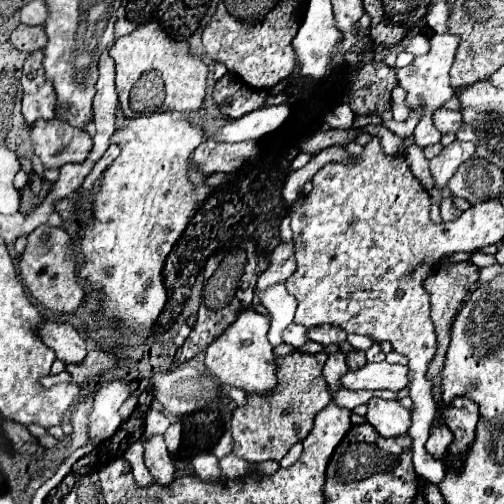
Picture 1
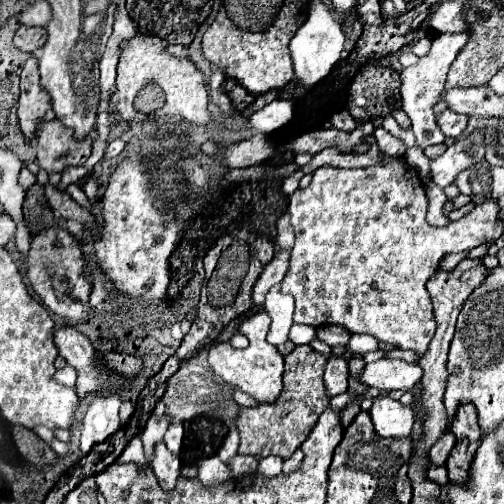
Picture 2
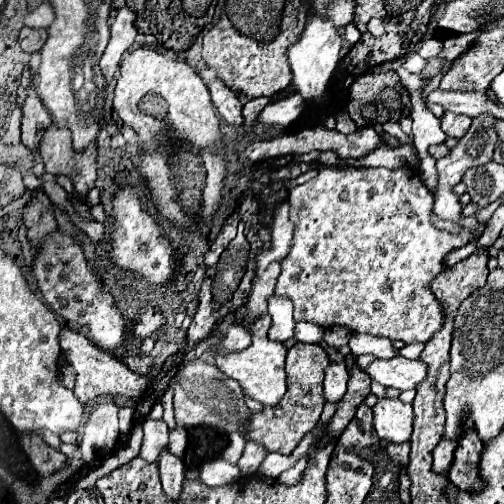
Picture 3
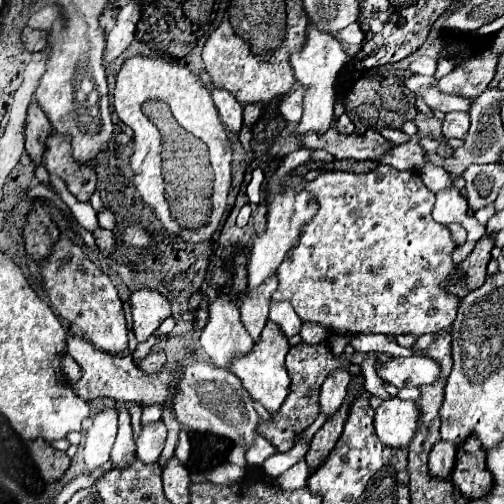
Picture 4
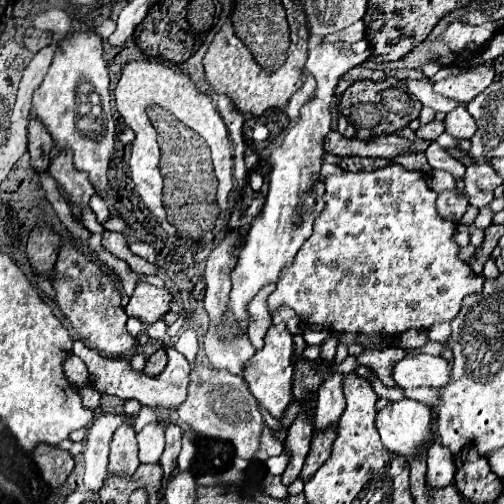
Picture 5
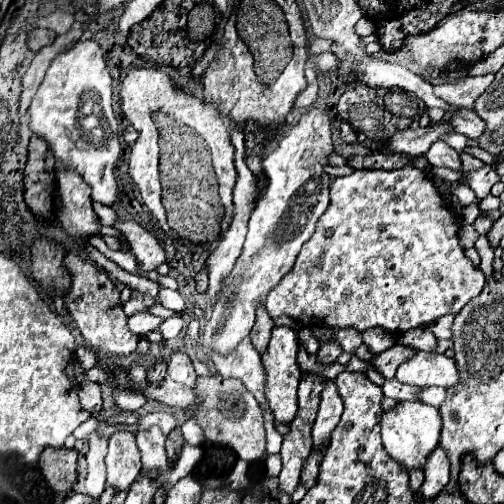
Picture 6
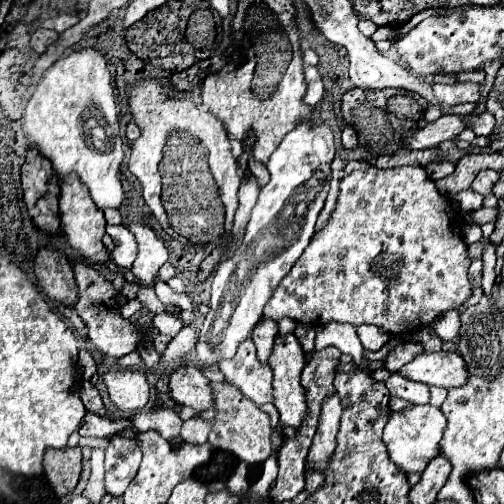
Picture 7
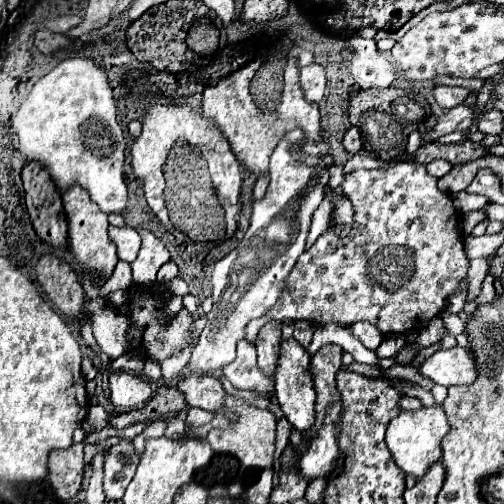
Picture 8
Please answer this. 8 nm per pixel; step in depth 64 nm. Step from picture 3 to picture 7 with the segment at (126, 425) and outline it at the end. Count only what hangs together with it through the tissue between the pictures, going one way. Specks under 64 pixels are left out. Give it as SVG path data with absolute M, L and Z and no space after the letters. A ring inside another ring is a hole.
M112 436L106 448L106 492L122 496L138 472L140 460L142 452L134 438Z

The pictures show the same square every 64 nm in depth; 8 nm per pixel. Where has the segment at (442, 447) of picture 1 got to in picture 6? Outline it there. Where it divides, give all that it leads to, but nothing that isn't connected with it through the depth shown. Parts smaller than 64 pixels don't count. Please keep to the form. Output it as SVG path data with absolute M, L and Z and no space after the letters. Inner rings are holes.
M442 446L434 448L434 452L428 456L424 474L426 474L426 478L420 488L420 494L424 496L424 500L430 500L438 492L442 492L446 488L446 484L450 482L450 460Z

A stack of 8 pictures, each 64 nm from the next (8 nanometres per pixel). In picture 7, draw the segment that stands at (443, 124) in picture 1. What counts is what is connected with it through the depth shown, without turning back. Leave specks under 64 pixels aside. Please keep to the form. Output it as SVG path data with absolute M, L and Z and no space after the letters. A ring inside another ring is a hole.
M482 112L482 114L468 114L468 116L464 116L464 124L476 136L488 136L488 132L492 132L494 120L492 120L492 116L488 116L488 112Z

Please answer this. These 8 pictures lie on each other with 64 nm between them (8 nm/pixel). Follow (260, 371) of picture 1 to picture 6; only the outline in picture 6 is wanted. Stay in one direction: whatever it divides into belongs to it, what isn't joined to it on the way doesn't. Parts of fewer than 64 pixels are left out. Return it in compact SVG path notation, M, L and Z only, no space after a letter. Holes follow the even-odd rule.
M276 326L272 330L270 342L266 352L262 352L262 366L266 372L266 386L264 386L264 396L268 400L268 406L274 414L274 420L290 424L292 416L296 416L296 392L298 392L298 382L300 382L300 368L296 364L296 352L298 352L298 338L296 332L288 326Z

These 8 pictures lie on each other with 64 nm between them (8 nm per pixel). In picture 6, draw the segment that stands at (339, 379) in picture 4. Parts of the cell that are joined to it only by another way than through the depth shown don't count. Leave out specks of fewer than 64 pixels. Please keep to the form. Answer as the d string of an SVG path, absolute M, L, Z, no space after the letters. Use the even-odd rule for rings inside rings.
M328 380L324 392L320 394L320 408L314 420L314 450L320 450L330 440L332 428L336 428L336 424L340 422L342 410L344 410L344 402L338 394L336 382Z

